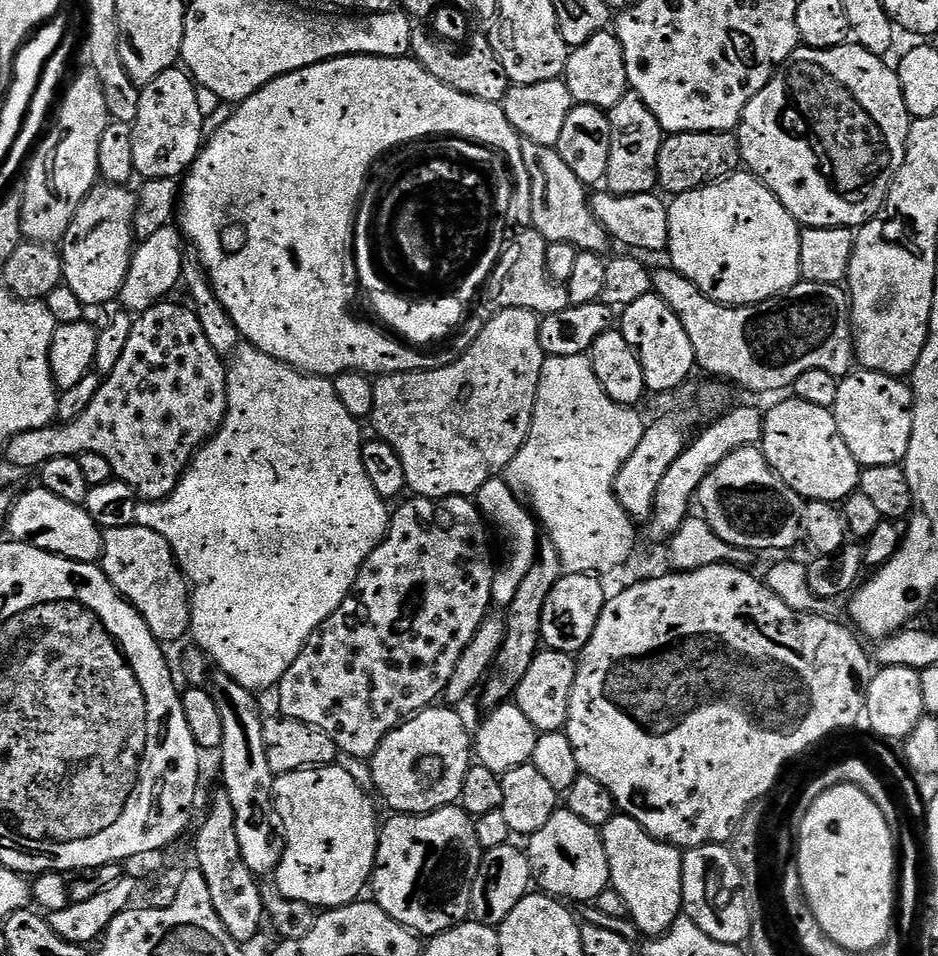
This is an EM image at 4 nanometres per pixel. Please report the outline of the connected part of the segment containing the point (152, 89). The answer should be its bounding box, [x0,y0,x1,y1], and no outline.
[132,67,205,180]

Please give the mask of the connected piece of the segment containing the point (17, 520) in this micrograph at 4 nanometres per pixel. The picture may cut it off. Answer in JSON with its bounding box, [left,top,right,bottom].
[7,486,104,564]

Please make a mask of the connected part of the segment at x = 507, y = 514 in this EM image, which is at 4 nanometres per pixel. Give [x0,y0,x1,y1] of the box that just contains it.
[474,478,538,610]

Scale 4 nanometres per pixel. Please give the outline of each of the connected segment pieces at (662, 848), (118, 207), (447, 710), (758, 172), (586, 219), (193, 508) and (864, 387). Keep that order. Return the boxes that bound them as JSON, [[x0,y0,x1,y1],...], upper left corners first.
[[600,814,684,938],[62,183,136,306],[372,706,474,816],[738,42,910,230],[520,139,610,253],[136,346,390,694],[830,371,912,469]]

